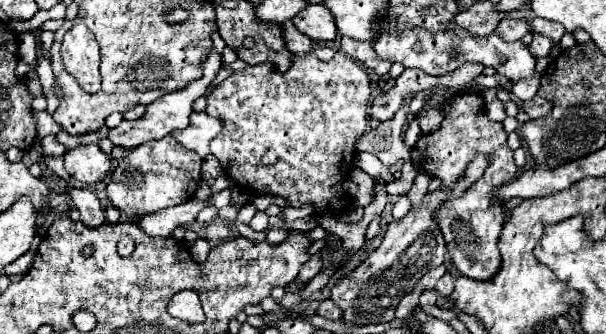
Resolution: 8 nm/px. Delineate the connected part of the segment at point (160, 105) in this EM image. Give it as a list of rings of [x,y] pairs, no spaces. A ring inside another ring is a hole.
[[[211,48],[211,50],[207,52],[205,64],[203,64],[203,70],[205,70],[205,72],[203,72],[201,78],[191,80],[183,90],[165,94],[165,96],[161,96],[161,100],[155,100],[153,104],[149,104],[149,106],[145,108],[145,114],[143,114],[139,120],[133,120],[133,122],[123,120],[117,128],[111,128],[111,130],[109,130],[109,140],[111,140],[113,144],[117,144],[117,146],[135,148],[135,146],[139,146],[139,144],[143,144],[143,142],[159,140],[159,138],[163,138],[163,136],[175,132],[175,130],[181,130],[181,128],[189,126],[189,116],[191,116],[191,112],[193,112],[193,102],[207,92],[207,88],[209,88],[211,82],[215,80],[215,76],[217,76],[217,72],[219,72],[221,66],[223,66],[221,54],[219,54],[215,48]]]

